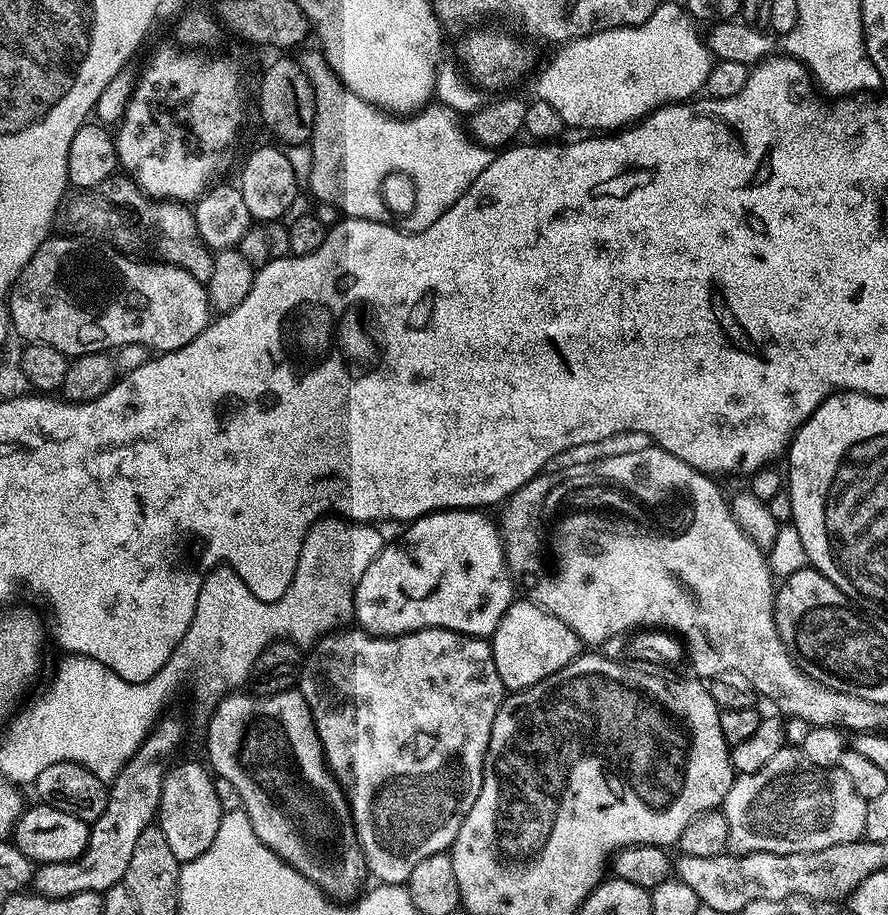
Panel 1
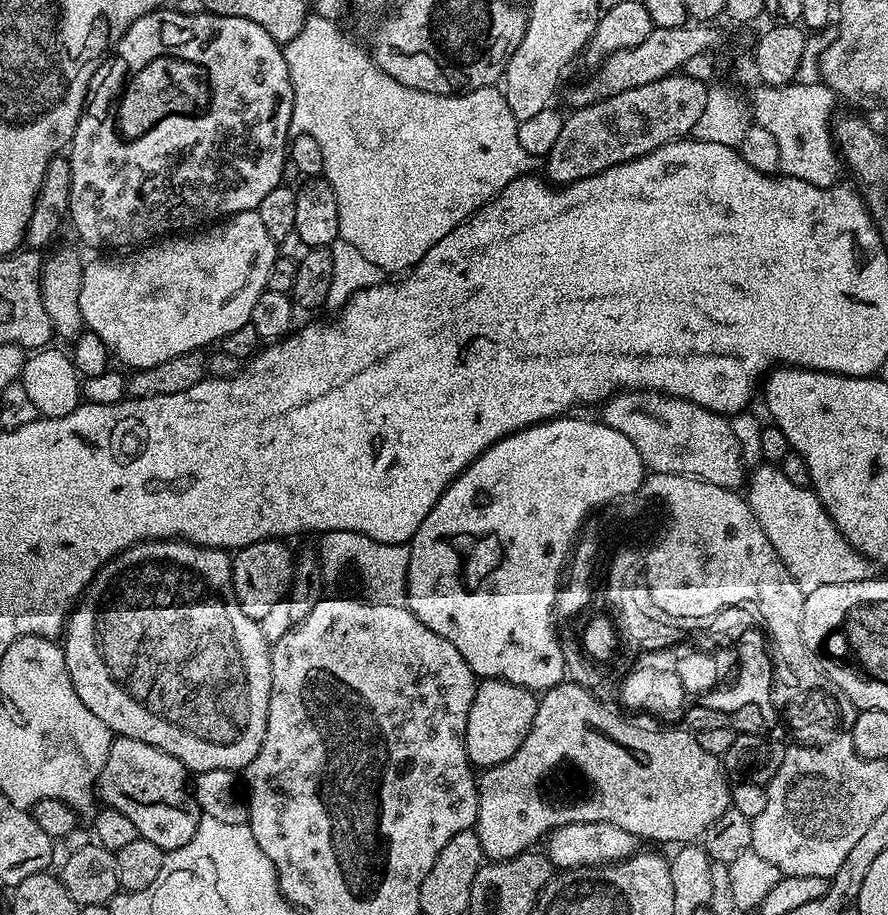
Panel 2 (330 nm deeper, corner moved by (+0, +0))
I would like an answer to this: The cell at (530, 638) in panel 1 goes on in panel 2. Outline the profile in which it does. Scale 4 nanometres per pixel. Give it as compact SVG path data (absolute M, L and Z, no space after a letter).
M481 679L476 685L474 706L470 706L470 718L466 722L466 750L477 769L487 770L506 762L522 746L538 703L537 693L505 680Z

